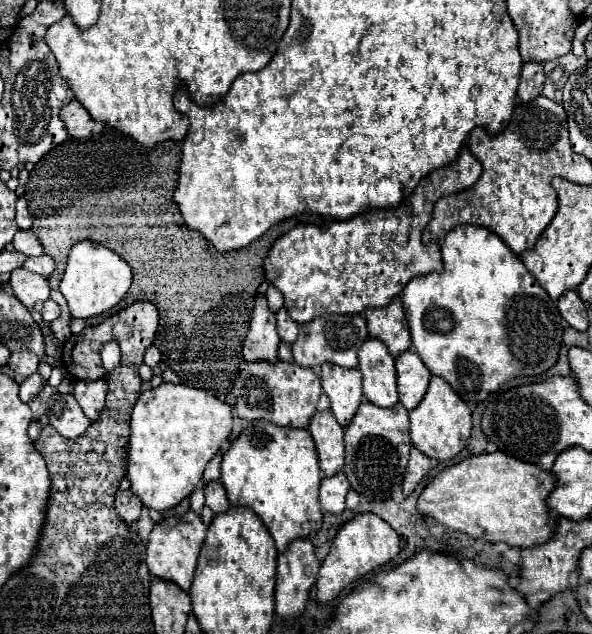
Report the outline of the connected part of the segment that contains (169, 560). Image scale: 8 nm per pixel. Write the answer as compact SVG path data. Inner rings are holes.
M188 510L182 516L172 516L160 524L156 524L148 538L148 546L146 546L146 564L148 564L150 574L160 580L170 580L170 582L178 584L184 592L190 592L198 552L206 538L206 530L208 530L208 526L192 510Z

